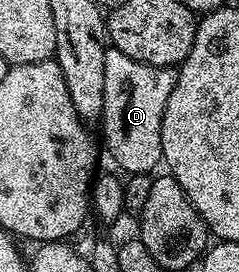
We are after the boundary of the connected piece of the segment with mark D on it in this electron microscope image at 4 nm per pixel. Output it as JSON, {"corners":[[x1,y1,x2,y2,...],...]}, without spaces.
{"corners":[[111,46,103,56,104,90,100,126,106,148,117,166,129,174,149,174,163,161,161,144,162,116,166,101,176,83,171,67,146,65,136,62]]}

